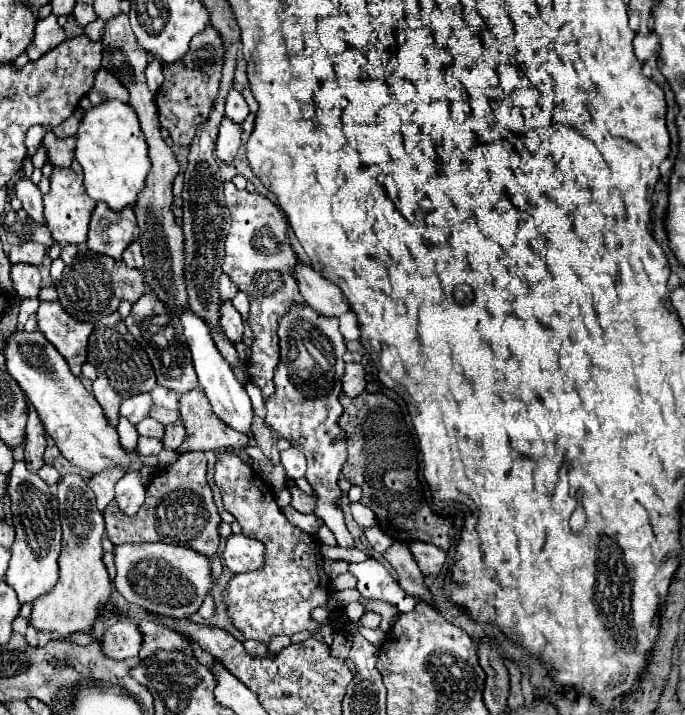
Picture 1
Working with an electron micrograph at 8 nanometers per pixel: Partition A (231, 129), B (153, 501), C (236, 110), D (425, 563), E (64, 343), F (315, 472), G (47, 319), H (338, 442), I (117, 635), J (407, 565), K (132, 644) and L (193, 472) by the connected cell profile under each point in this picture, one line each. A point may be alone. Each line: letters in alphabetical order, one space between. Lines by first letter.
A
B L
C
D
E G
F H
I K
J

